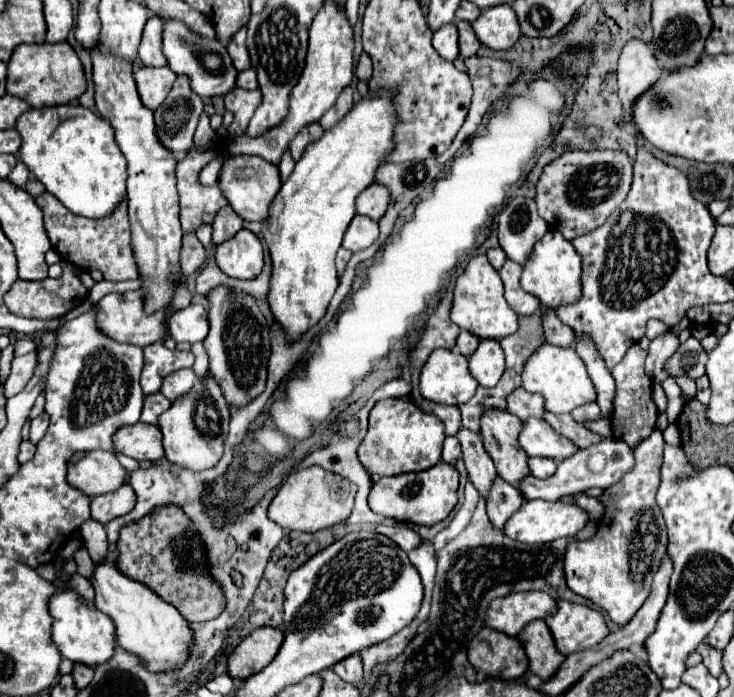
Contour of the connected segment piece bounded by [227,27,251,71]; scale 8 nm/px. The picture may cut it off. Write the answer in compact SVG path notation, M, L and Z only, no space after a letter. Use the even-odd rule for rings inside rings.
M243 27L241 31L235 33L235 37L229 41L227 45L227 51L233 59L233 65L237 71L245 71L245 67L251 67L249 63L249 51L245 47L245 33L247 33L247 27Z

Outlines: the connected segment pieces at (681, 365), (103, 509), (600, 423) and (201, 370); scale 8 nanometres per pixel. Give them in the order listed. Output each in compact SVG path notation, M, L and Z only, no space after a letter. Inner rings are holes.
M691 337L687 339L687 343L683 343L679 347L679 351L673 355L673 359L669 359L667 363L667 371L671 377L679 377L679 375L689 375L693 379L705 375L705 363L707 363L707 353L703 351L701 343Z
M123 483L119 489L115 489L111 493L93 497L89 501L89 505L91 505L91 517L99 523L107 523L107 521L121 517L133 509L135 491L131 489L129 483Z
M603 416L596 421L585 423L584 426L594 433L601 435L602 438L613 438L610 420L605 419Z
M195 343L195 345L191 347L191 351L193 351L193 355L195 355L195 365L193 365L193 369L195 369L197 377L199 377L199 379L207 379L209 367L207 367L207 353L205 353L205 349L203 349L203 343Z

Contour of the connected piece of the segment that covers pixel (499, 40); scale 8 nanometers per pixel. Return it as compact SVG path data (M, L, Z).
M497 5L481 11L479 19L473 21L473 31L489 49L509 49L521 37L519 21L511 5Z

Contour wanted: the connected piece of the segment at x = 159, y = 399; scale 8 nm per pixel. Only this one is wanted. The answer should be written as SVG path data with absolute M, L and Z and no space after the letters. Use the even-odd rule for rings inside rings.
M157 393L157 395L147 395L145 403L143 403L143 413L141 413L141 421L143 423L151 423L157 425L157 419L161 413L165 413L169 409L171 401L165 399L165 395Z

